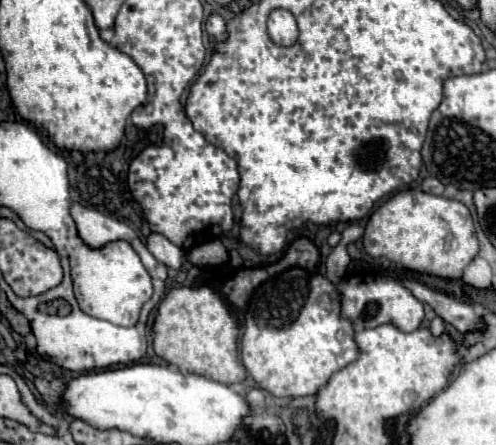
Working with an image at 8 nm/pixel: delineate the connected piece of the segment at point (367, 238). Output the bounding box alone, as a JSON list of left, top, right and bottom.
[364,189,478,279]

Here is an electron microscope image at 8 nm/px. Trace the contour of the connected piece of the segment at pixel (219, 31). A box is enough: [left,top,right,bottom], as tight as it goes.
[206,15,228,43]

